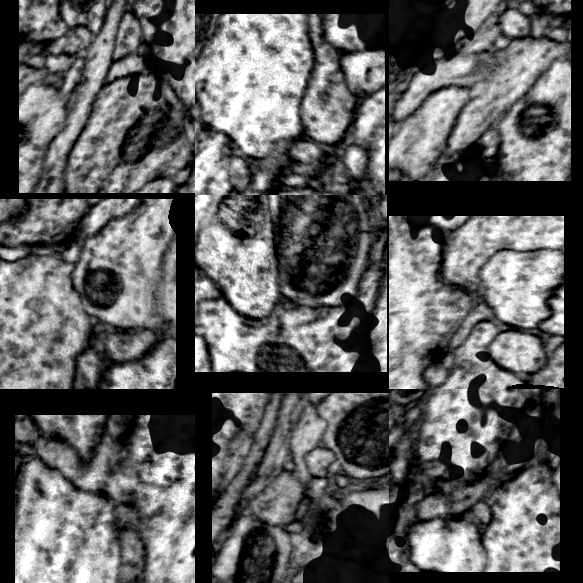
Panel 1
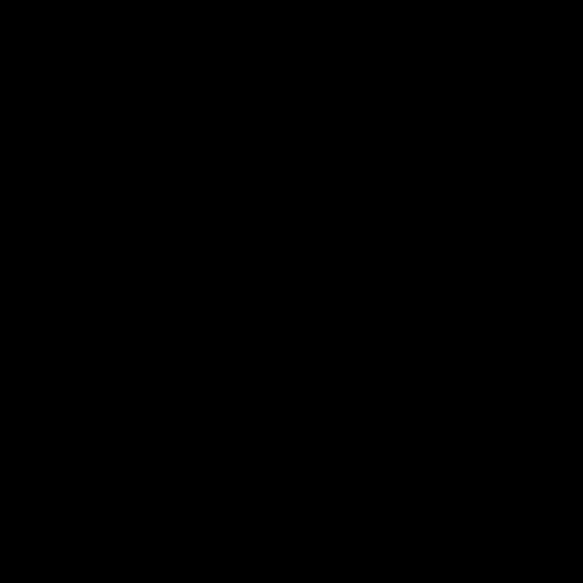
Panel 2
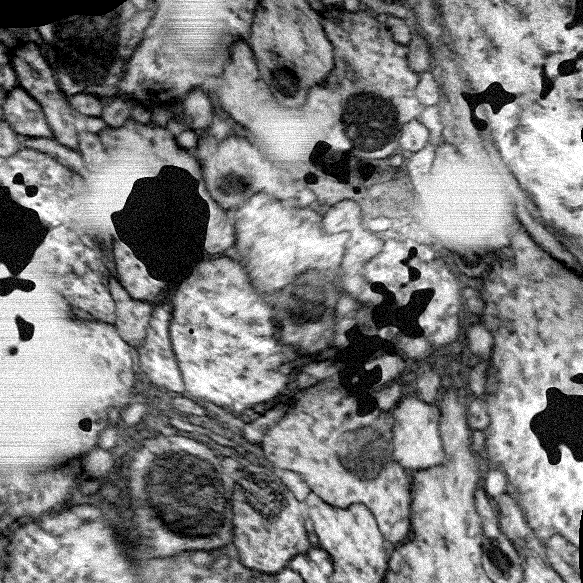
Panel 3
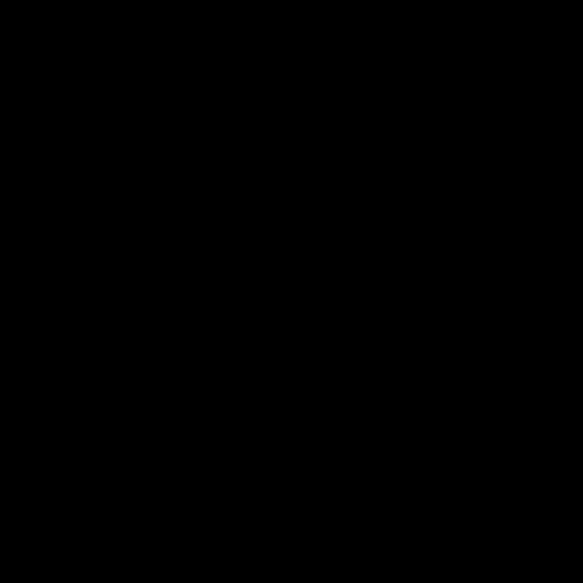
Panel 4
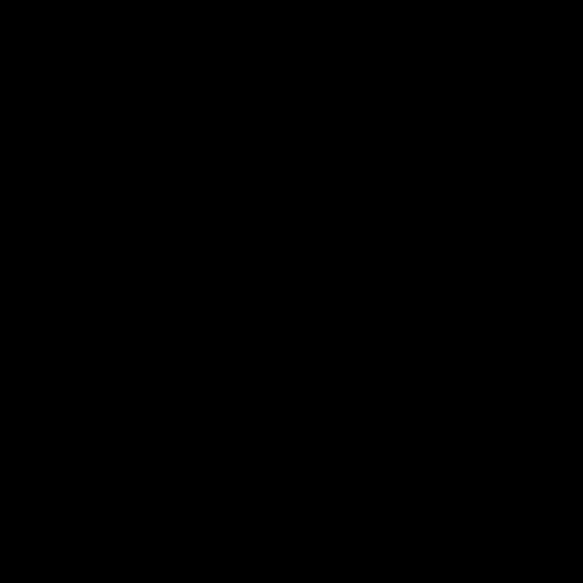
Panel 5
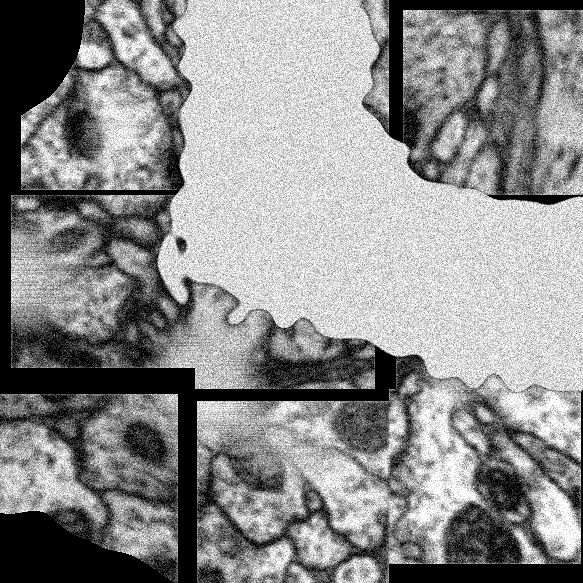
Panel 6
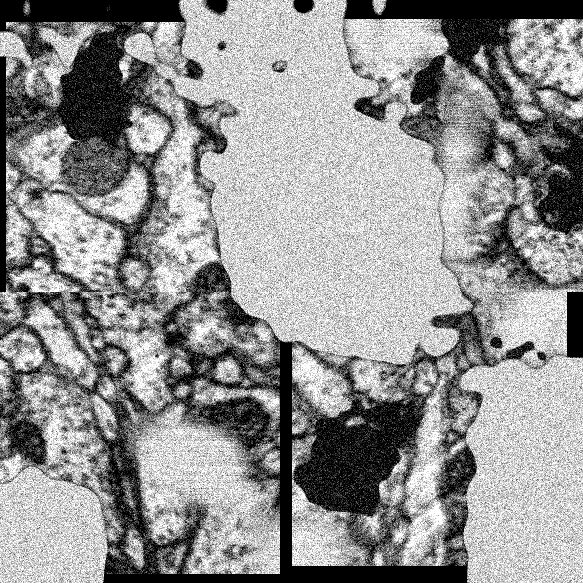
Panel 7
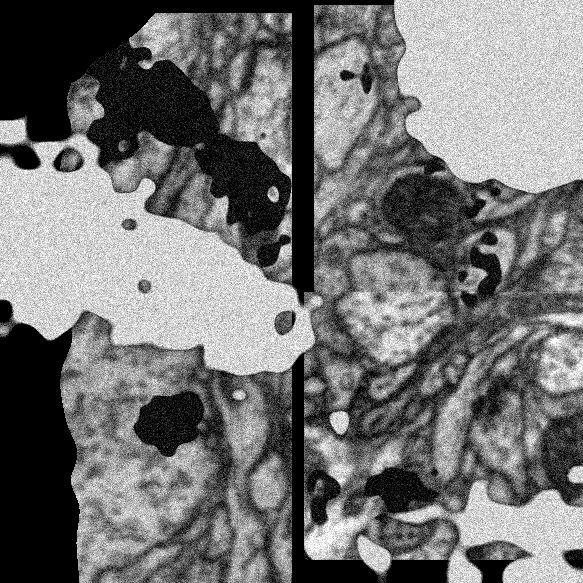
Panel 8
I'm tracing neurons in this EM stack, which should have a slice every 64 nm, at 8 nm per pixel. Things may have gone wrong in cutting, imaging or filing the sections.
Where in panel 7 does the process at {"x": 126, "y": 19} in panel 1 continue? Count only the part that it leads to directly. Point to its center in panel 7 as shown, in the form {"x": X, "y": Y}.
{"x": 40, "y": 320}

